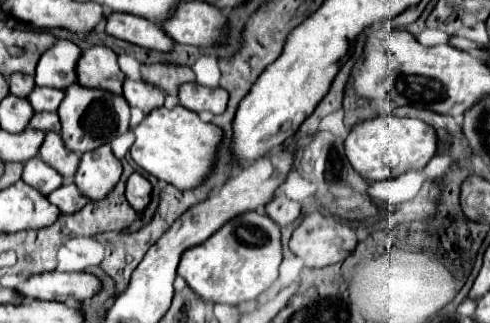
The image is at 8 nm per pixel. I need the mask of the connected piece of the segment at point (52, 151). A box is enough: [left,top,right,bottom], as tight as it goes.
[39,131,79,181]

